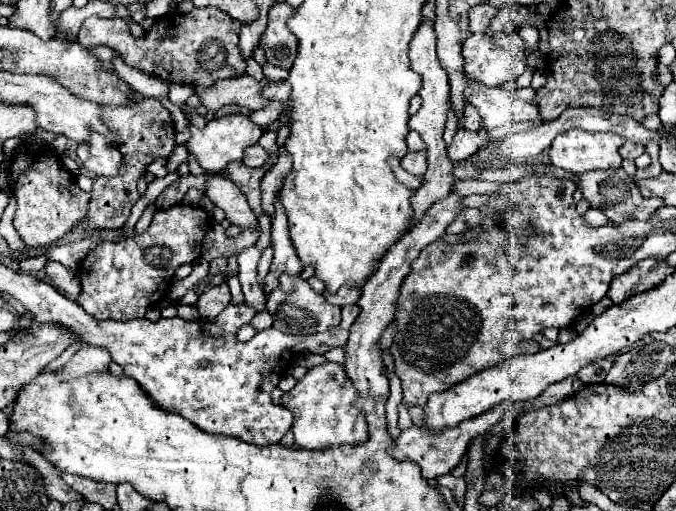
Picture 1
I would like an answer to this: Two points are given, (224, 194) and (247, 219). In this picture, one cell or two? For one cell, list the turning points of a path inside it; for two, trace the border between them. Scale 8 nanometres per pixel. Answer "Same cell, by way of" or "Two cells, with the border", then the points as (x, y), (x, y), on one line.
Same cell, by way of (231, 210)

